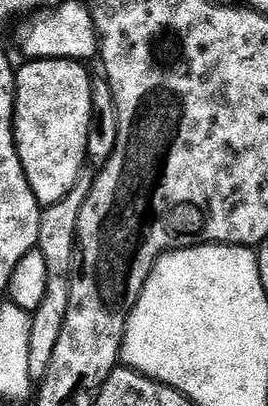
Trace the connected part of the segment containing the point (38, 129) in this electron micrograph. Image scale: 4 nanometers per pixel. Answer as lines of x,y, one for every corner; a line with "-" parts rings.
37,59
28,61
23,64
24,68
16,71
16,148
18,149
18,157
22,161
22,169
28,178
30,189
34,193
34,197
40,202
41,208
54,205
58,201
62,201
70,193
70,189
75,183
81,182
82,175
80,170
83,169
84,163
88,159
88,134
90,133
90,121
92,120
92,77
83,62
75,59

